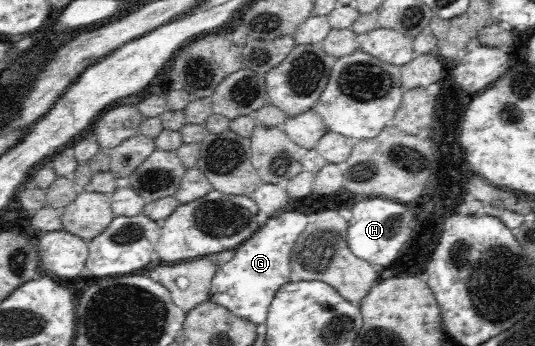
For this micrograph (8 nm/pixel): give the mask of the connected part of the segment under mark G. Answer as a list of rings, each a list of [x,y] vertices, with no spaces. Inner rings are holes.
[[[283,211],[272,218],[262,219],[260,227],[236,248],[232,259],[217,265],[209,285],[209,300],[236,318],[246,319],[263,330],[274,297],[295,276],[290,261],[297,237],[308,225],[307,216]]]

